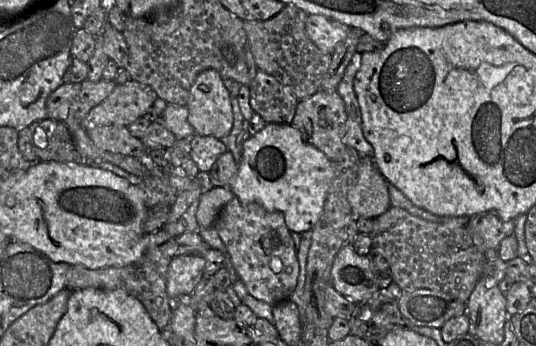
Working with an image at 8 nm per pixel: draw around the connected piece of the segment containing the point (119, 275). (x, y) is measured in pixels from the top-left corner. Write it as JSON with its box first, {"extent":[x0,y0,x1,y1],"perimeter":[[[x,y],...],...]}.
{"extent":[66,230,175,330],"perimeter":[[[165,230],[145,233],[146,251],[142,258],[124,267],[88,269],[82,265],[72,265],[66,273],[66,288],[80,290],[87,288],[122,290],[139,300],[160,330],[169,328],[174,302],[167,294],[167,271],[174,257],[175,238]]]}

